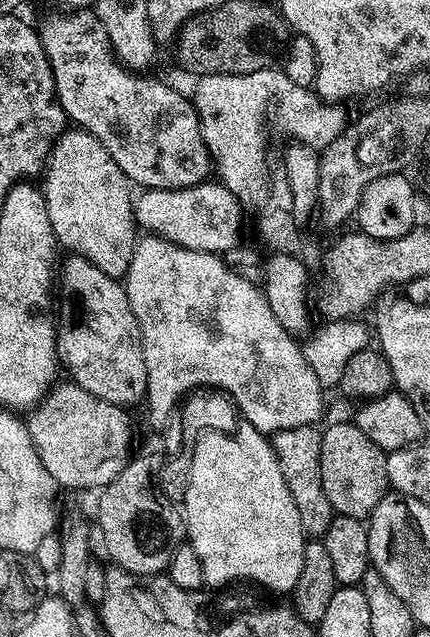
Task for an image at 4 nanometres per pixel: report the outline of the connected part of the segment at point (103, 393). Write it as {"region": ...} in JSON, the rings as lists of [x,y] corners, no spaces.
{"region":[[[71,253],[70,259],[62,266],[62,271],[57,271],[56,274],[56,286],[66,293],[66,298],[70,302],[66,302],[62,306],[62,314],[66,319],[61,323],[60,321],[56,326],[56,337],[58,340],[58,357],[64,370],[67,370],[69,381],[75,382],[80,388],[84,388],[84,392],[92,392],[92,396],[100,396],[100,400],[108,400],[108,404],[116,404],[123,408],[131,408],[143,401],[146,396],[146,381],[148,380],[148,372],[144,368],[144,348],[142,347],[142,333],[140,332],[140,324],[136,320],[136,316],[132,312],[132,304],[128,304],[128,296],[126,295],[126,287],[121,281],[112,276],[108,276],[107,272],[102,272],[100,268],[90,263],[86,258],[82,258],[81,255]]]}

